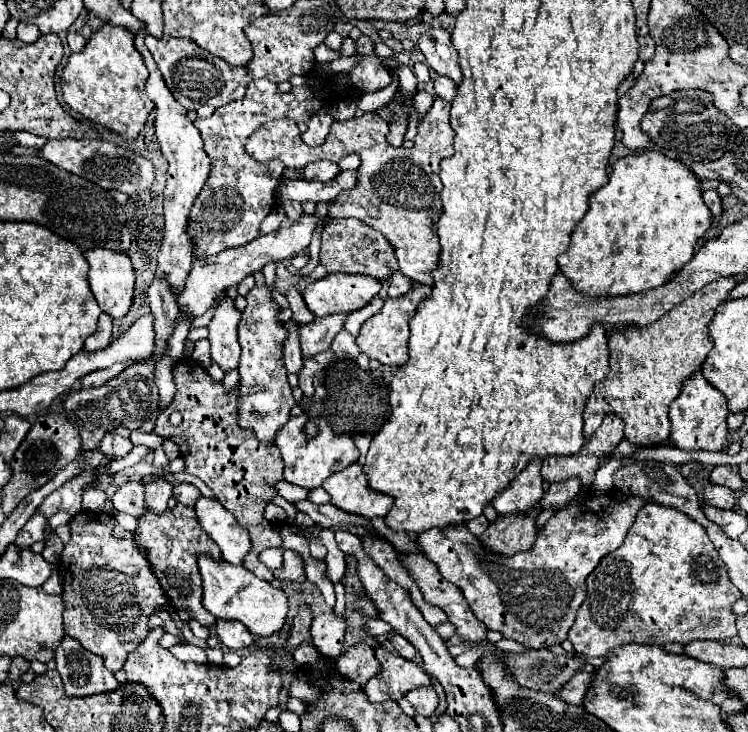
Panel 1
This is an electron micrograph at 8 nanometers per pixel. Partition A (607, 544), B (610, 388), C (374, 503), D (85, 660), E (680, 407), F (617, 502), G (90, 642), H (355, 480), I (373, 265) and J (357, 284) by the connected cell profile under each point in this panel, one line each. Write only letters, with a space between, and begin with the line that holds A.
A F
B
C H
D
E
G
I
J

